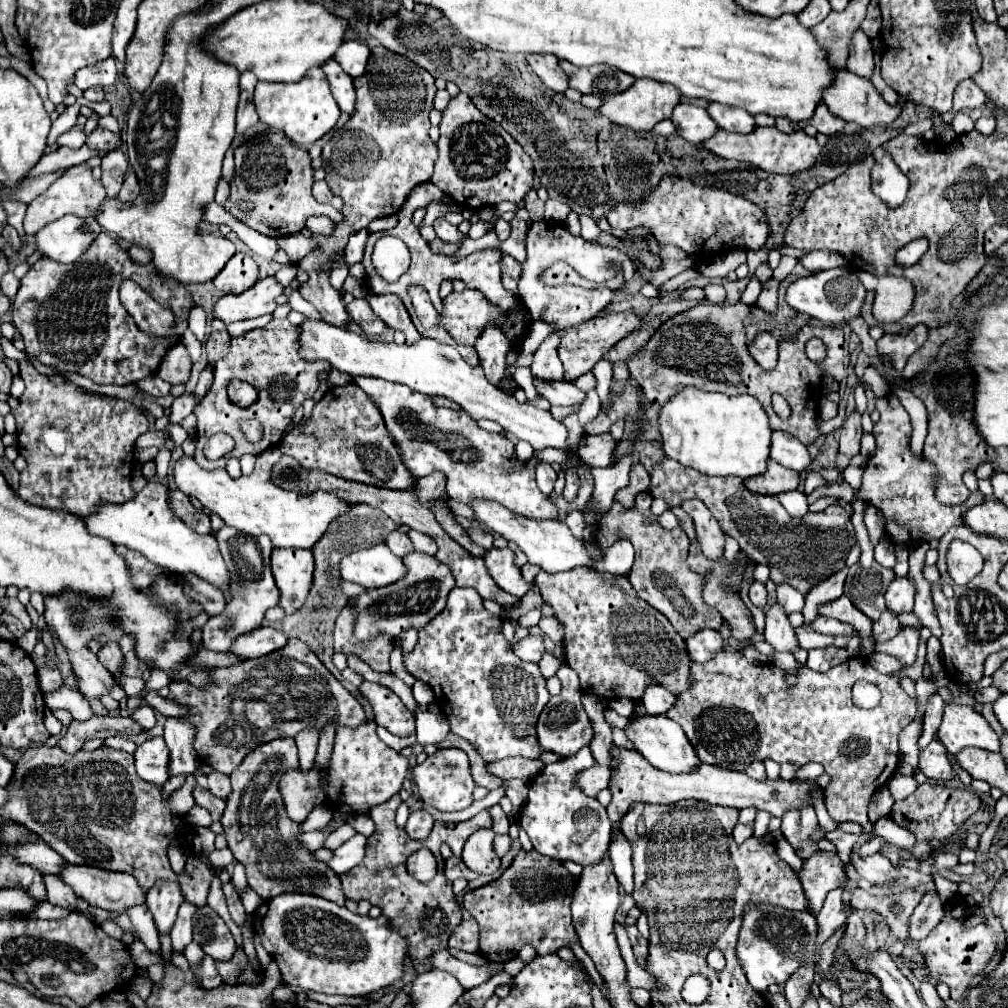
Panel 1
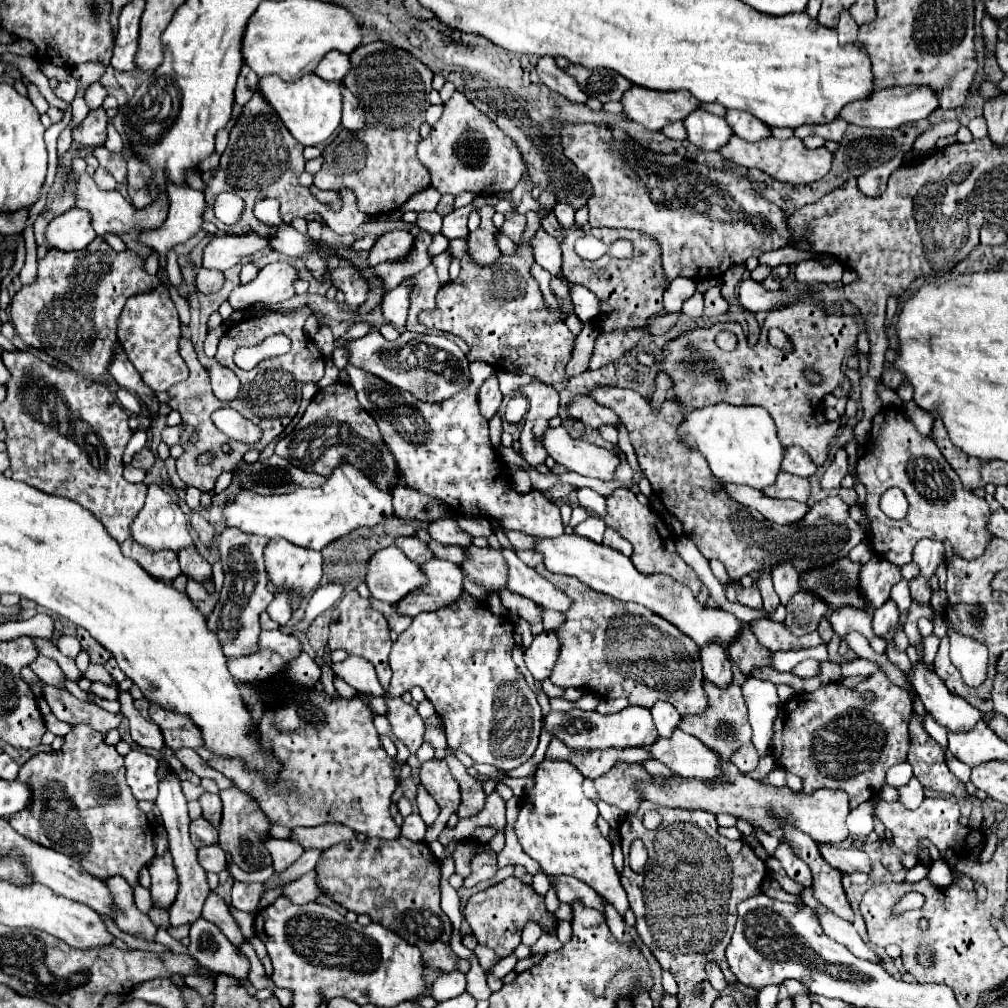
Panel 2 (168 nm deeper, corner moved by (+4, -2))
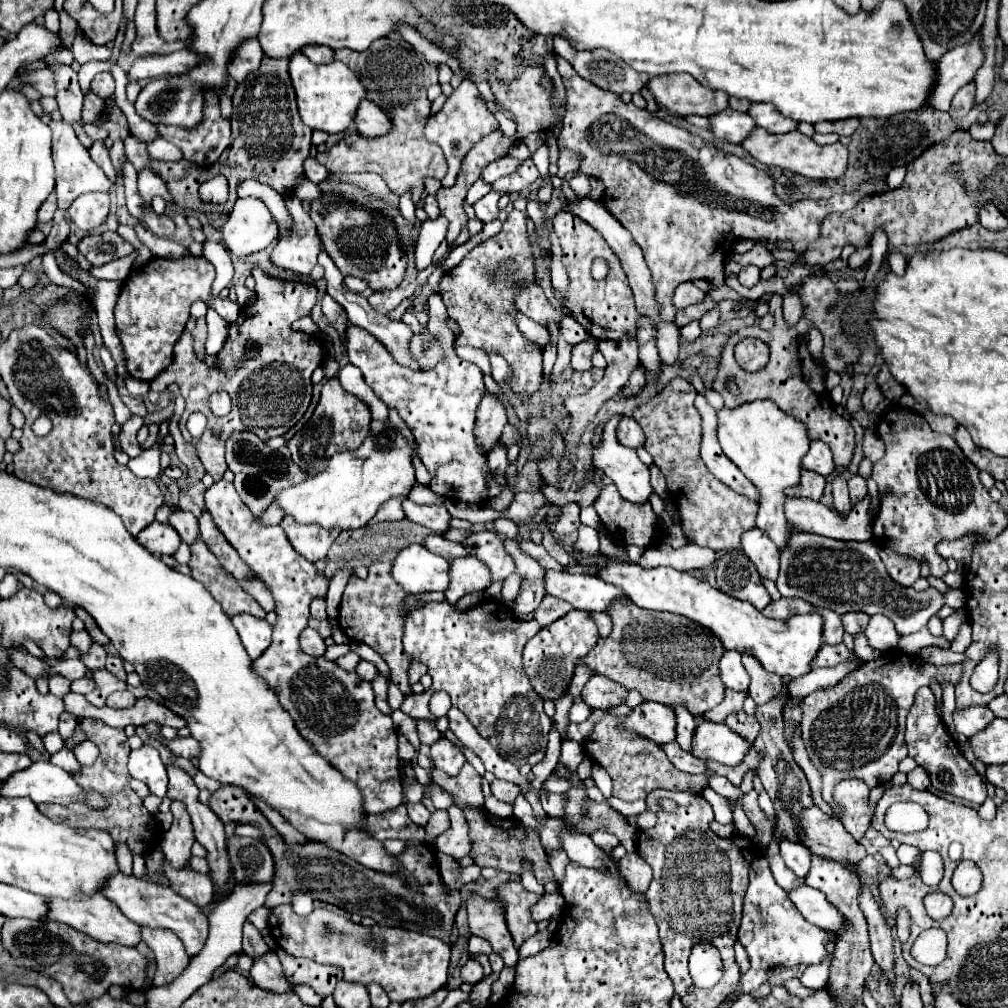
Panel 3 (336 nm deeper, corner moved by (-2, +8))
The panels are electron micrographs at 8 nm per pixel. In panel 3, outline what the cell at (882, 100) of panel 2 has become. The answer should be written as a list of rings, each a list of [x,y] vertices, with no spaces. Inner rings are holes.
[[[978,31],[972,43],[954,47],[952,51],[944,53],[942,59],[938,61],[938,81],[932,89],[930,105],[940,111],[949,111],[954,93],[974,79],[982,63],[984,63],[984,51]]]

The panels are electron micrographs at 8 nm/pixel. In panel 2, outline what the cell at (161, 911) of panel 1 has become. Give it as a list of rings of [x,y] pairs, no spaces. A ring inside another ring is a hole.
[[[166,853],[164,857],[154,857],[152,863],[148,865],[150,869],[150,895],[152,895],[152,903],[158,909],[170,909],[170,905],[176,901],[176,893],[178,893],[178,879],[176,879],[176,871],[172,865],[172,857],[170,853]]]

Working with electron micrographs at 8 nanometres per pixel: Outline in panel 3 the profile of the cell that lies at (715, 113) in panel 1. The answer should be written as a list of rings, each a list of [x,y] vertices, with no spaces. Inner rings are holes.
[[[752,103],[748,113],[760,127],[772,133],[790,133],[792,129],[798,127],[794,119],[784,119],[784,115],[780,115],[780,111],[772,107],[772,103]]]

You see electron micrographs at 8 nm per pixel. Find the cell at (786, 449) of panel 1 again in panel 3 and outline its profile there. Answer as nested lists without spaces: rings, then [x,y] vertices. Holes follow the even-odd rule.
[[[812,441],[810,445],[810,451],[806,453],[806,457],[802,459],[802,465],[804,469],[810,469],[810,471],[816,471],[824,477],[832,475],[836,465],[834,465],[834,459],[832,459],[832,451],[830,447],[826,447],[822,441]]]

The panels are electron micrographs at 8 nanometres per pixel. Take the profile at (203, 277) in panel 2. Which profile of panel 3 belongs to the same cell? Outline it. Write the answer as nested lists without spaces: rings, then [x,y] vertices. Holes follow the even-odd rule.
[[[152,257],[146,265],[134,269],[128,279],[122,283],[120,287],[120,295],[114,307],[114,321],[116,321],[116,331],[120,331],[120,343],[124,349],[124,359],[126,359],[126,371],[130,377],[138,379],[138,381],[146,381],[150,383],[156,375],[160,375],[174,359],[174,345],[180,339],[184,325],[190,317],[190,305],[194,301],[204,301],[208,307],[216,309],[216,313],[220,317],[224,317],[228,323],[236,321],[240,306],[232,302],[230,299],[221,299],[214,297],[212,291],[212,281],[214,281],[214,265],[210,261],[206,261],[204,257],[180,257],[180,259],[162,259],[162,257]]]

